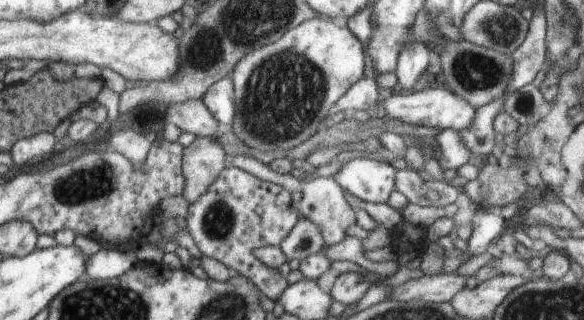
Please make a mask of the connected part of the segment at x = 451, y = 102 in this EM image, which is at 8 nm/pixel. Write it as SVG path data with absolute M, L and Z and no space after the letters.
M426 87L412 95L398 95L396 92L388 99L377 102L373 110L380 106L384 108L386 115L408 125L426 126L439 130L462 130L470 125L475 108L471 107L464 99L453 93L448 87Z

